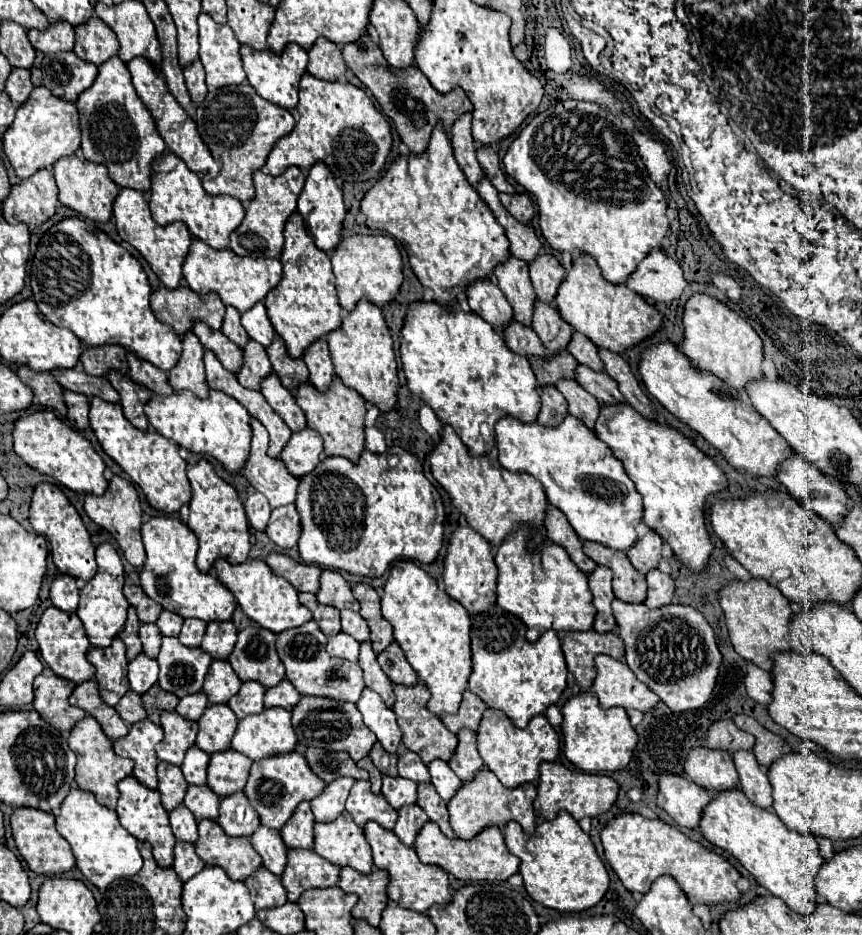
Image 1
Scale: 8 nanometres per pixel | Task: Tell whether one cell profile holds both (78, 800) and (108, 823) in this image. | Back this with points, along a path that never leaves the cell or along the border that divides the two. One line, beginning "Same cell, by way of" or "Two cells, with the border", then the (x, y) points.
Same cell, by way of (87, 813)

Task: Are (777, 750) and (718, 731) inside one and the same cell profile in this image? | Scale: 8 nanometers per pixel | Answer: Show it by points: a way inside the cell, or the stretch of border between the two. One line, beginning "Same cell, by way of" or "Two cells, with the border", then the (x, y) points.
Two cells, with the border (732, 719), (732, 721), (741, 730), (745, 730), (745, 732), (750, 732), (751, 734), (753, 734), (753, 736), (755, 736), (755, 743), (752, 750)

